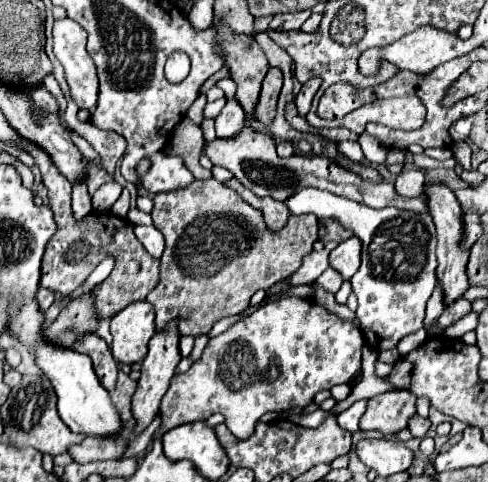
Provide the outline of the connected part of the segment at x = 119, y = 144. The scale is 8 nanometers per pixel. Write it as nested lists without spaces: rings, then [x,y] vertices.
[[[71,96],[68,98],[67,110],[65,110],[65,118],[63,124],[69,132],[79,134],[81,138],[85,138],[99,154],[103,160],[103,166],[109,174],[113,174],[115,170],[115,162],[123,156],[125,152],[125,140],[123,136],[111,132],[111,130],[99,130],[93,124],[83,124],[77,120],[78,106],[73,102]]]

